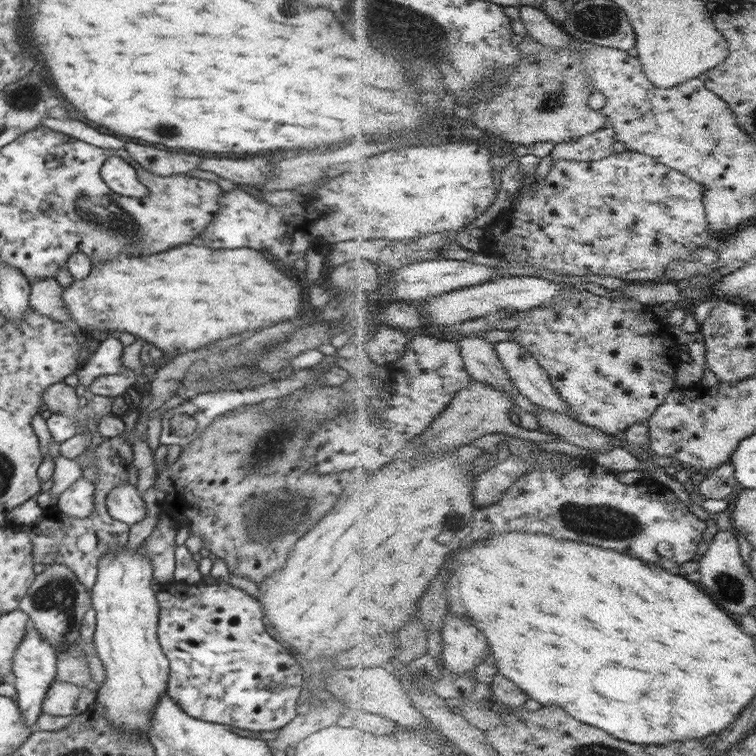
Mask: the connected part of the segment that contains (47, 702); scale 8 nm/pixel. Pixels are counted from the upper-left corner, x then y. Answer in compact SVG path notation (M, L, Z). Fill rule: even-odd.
M53 681L40 710L51 716L76 716L84 713L96 700L94 691L72 683Z

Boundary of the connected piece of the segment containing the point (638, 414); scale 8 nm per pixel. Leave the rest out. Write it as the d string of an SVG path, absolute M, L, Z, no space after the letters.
M565 284L565 296L563 296L563 298L557 298L557 300L551 302L551 304L532 308L526 312L516 311L513 313L513 316L521 320L521 324L519 324L517 330L512 330L512 332L516 334L514 340L520 342L522 346L525 346L539 360L539 363L548 370L555 387L560 391L560 394L572 404L571 407L577 419L590 426L601 428L612 435L616 435L620 431L626 432L632 425L641 423L642 421L648 422L654 414L657 413L657 410L665 404L666 399L672 392L678 389L677 377L679 365L682 363L680 360L682 344L680 340L676 338L676 334L672 332L672 324L660 316L651 305L645 305L634 298L599 296L582 288L581 285L571 286Z

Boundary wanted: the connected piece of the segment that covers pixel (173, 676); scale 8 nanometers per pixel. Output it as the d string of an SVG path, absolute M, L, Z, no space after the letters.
M226 582L222 584L212 584L212 598L210 592L206 592L208 588L204 588L202 600L200 594L192 594L186 596L180 590L172 590L172 592L158 592L157 600L159 606L159 623L157 628L157 638L162 652L169 660L169 677L167 684L168 696L180 706L180 709L191 718L204 720L206 722L213 722L234 728L242 728L242 730L251 730L252 732L271 731L281 729L286 726L292 719L296 718L296 707L300 704L298 698L302 690L302 673L303 670L296 662L296 659L289 653L281 643L277 642L269 636L266 628L264 627L263 612L260 602L253 598L250 594L246 594L244 590L232 587Z

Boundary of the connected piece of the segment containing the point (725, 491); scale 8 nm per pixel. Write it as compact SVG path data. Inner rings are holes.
M733 462L723 464L719 469L712 471L701 482L700 492L704 499L707 498L730 498L734 494L734 488L738 486L739 480Z

